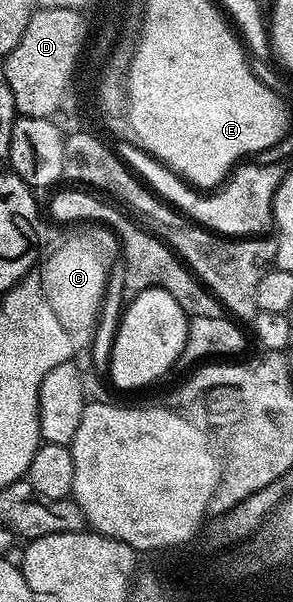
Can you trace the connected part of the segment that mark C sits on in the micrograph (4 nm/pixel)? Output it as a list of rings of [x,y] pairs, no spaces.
[[[87,223],[77,225],[67,231],[67,240],[59,245],[59,249],[50,252],[47,261],[40,266],[41,302],[49,307],[49,315],[67,315],[67,330],[64,331],[65,339],[69,339],[69,351],[65,351],[65,358],[72,362],[77,353],[88,350],[93,344],[99,319],[99,311],[103,303],[103,295],[107,285],[107,279],[113,269],[113,265],[120,258],[120,240],[115,231],[104,224]]]

